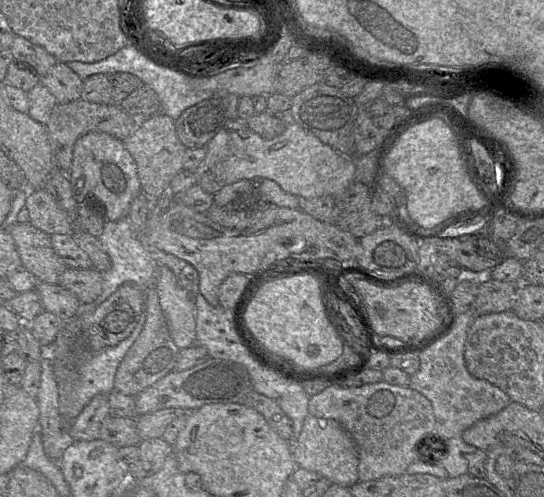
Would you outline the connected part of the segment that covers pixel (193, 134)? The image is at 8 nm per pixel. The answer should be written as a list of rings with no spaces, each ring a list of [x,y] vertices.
[[[213,95],[186,108],[174,120],[176,134],[185,148],[200,148],[228,121],[219,97]]]

